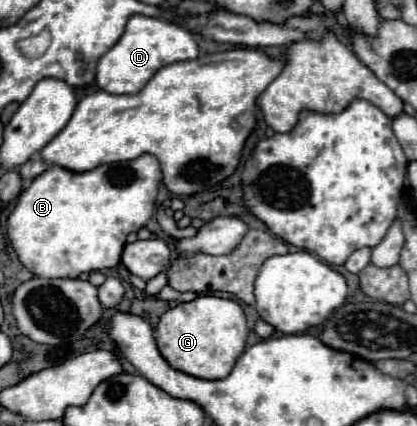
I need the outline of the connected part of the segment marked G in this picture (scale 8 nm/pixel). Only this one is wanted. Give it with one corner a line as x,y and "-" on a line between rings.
197,296
191,302
169,308
161,316
155,332
157,332
157,346
163,358
175,370
205,380
225,378
233,370
241,352
245,350
249,336
243,308
235,300
219,296

